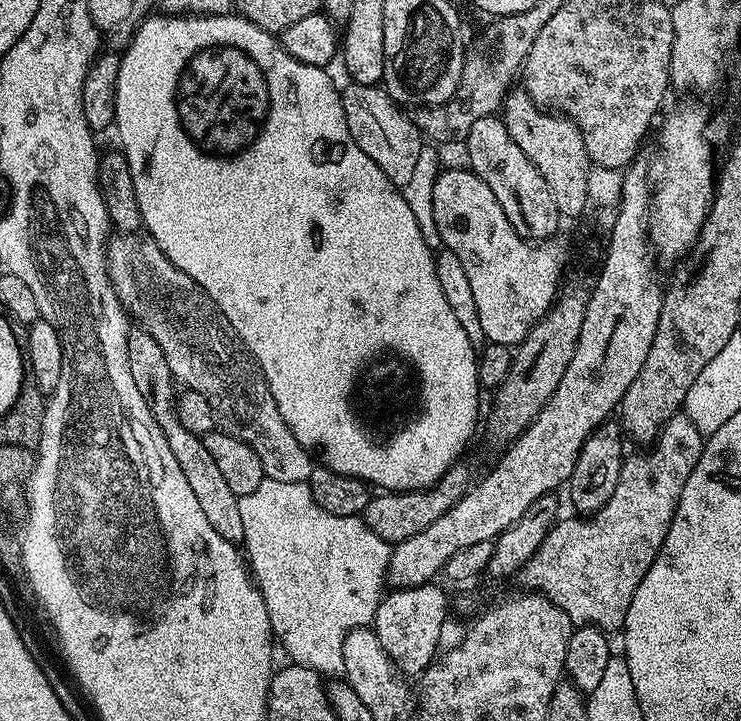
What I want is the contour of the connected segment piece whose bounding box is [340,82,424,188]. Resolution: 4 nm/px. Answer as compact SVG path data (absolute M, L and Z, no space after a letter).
M350 82L346 86L341 89L340 101L343 104L351 137L354 138L359 148L371 158L375 165L386 174L392 185L403 188L407 182L410 182L411 175L415 171L415 163L418 162L418 155L424 147L424 138L420 129L409 115L407 117L403 113L405 111L381 85Z

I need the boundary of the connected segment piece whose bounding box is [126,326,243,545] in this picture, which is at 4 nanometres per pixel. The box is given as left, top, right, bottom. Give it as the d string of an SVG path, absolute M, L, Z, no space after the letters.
M139 326L128 329L126 354L130 358L130 374L134 378L134 386L138 386L142 398L146 398L146 406L150 406L154 422L158 422L186 482L190 482L190 491L193 492L194 499L205 512L210 526L214 526L214 530L218 530L218 534L222 534L222 538L226 538L231 544L239 545L243 541L240 497L234 494L234 490L230 490L230 482L222 478L222 470L218 470L218 465L215 464L210 450L206 450L203 439L186 430L186 426L180 421L178 381L172 376L170 362L166 362L166 354L162 354L158 342L154 342L151 334Z

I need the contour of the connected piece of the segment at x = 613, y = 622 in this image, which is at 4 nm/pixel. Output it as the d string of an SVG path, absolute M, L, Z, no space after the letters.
M671 416L651 447L625 459L618 486L614 486L614 494L610 494L610 502L606 502L602 510L591 513L587 518L576 518L580 520L560 518L553 523L544 536L542 546L538 546L535 554L524 564L522 577L528 587L525 589L554 602L554 606L561 608L571 618L573 625L598 628L608 634L612 634L615 628L616 631L623 629L634 590L638 590L638 582L646 578L646 570L650 570L658 550L666 542L682 486L686 486L690 470L694 470L704 442L705 437L700 435L688 416Z

